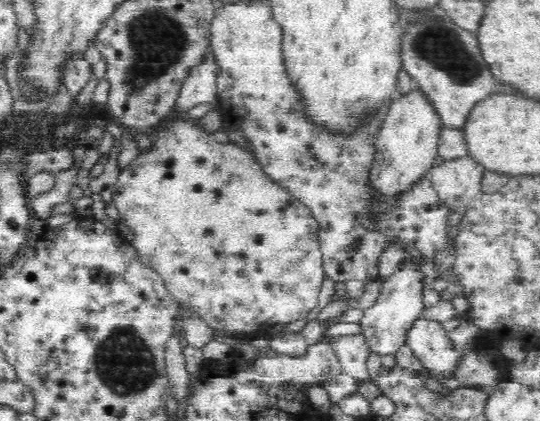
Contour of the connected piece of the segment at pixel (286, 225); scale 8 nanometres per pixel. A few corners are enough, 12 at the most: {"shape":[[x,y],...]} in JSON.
{"shape":[[191,122],[109,189],[176,308],[211,329],[319,304],[319,223]]}

